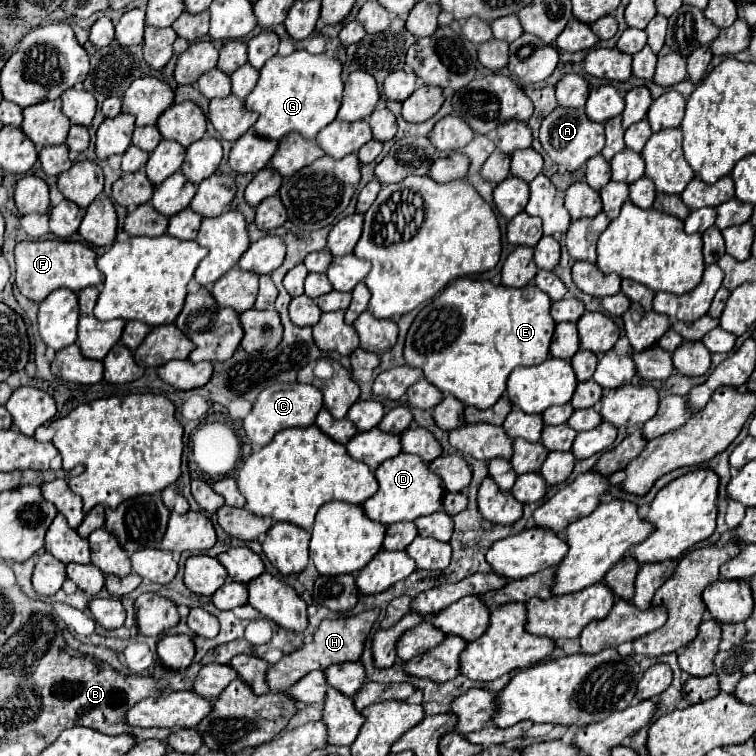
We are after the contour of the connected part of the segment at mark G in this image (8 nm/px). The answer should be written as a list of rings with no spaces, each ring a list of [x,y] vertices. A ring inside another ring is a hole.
[[[294,51],[288,57],[274,55],[262,69],[260,69],[260,79],[254,91],[246,97],[246,107],[248,109],[258,109],[258,121],[254,125],[256,135],[266,137],[266,139],[282,139],[290,131],[298,131],[306,139],[314,139],[320,129],[324,129],[328,123],[336,119],[336,113],[340,109],[342,101],[342,63],[336,57],[328,57],[326,53],[312,55],[308,51]]]

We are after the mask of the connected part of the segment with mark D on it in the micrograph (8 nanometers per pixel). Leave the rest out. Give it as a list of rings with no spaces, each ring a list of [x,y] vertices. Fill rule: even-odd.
[[[400,453],[394,459],[384,461],[376,469],[376,479],[378,479],[378,491],[364,503],[364,513],[384,525],[406,521],[406,519],[418,519],[422,515],[430,515],[442,509],[442,497],[444,497],[444,487],[442,487],[442,477],[432,473],[428,469],[428,463],[424,463],[418,455],[410,453]],[[398,515],[418,515],[418,517],[398,517]]]

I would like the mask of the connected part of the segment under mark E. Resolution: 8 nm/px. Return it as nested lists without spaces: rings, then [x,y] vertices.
[[[462,277],[416,315],[404,359],[410,367],[420,367],[442,393],[458,397],[464,405],[488,409],[504,393],[514,367],[538,365],[548,357],[554,327],[550,297],[534,283],[512,289]]]

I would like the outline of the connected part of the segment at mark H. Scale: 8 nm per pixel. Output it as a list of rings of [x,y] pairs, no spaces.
[[[370,609],[364,611],[356,617],[340,617],[340,619],[324,619],[320,623],[320,627],[314,631],[312,641],[304,643],[300,649],[284,655],[278,663],[270,665],[266,671],[266,683],[272,691],[286,691],[288,687],[292,687],[294,683],[298,683],[304,675],[308,675],[310,671],[316,669],[326,669],[330,665],[336,663],[346,663],[346,661],[358,661],[364,649],[364,639],[370,633],[376,617],[380,615],[378,609]]]

